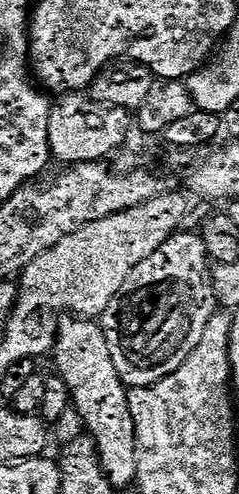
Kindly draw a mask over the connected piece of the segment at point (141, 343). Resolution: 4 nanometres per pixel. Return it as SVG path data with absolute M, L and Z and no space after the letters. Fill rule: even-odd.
M197 232L174 233L148 259L136 266L102 312L100 324L120 379L130 389L147 389L172 375L192 355L208 319L216 311L208 280L208 258Z

